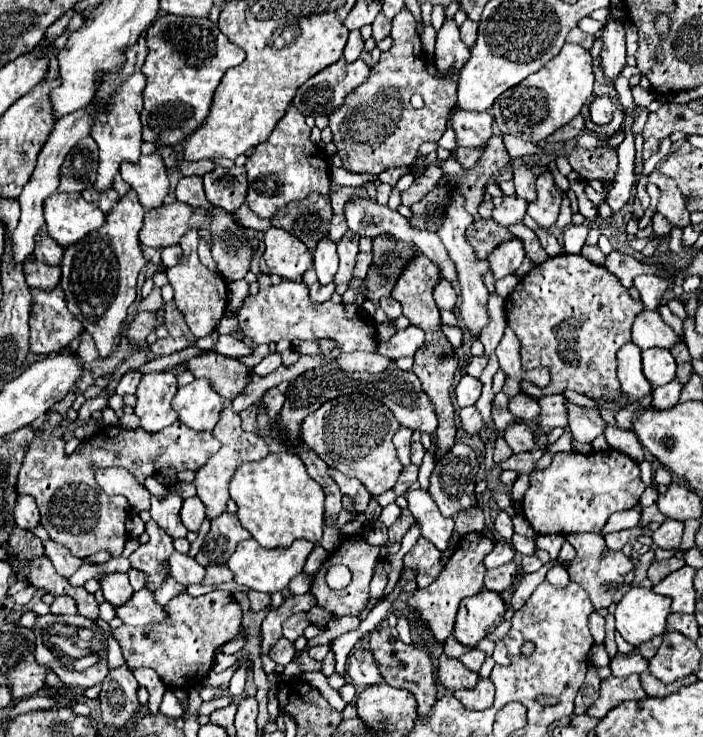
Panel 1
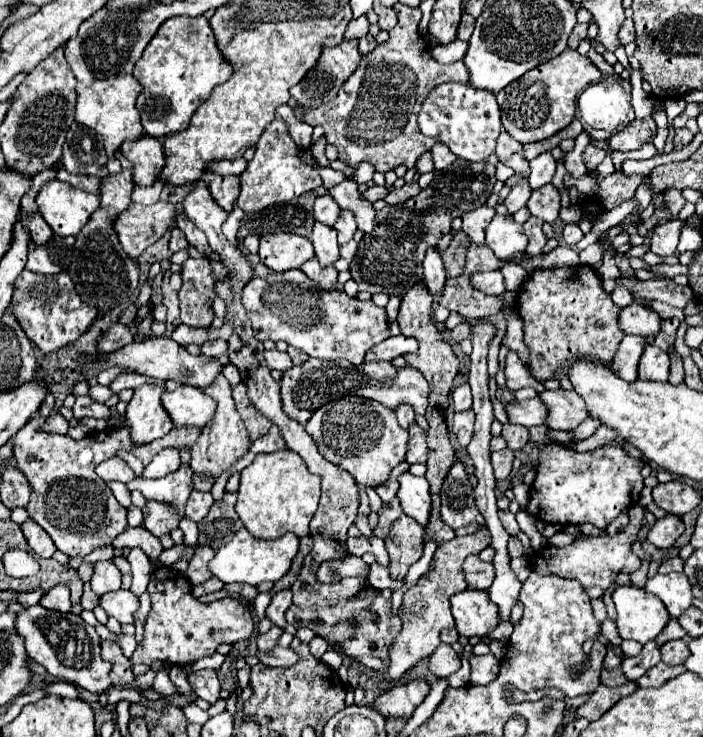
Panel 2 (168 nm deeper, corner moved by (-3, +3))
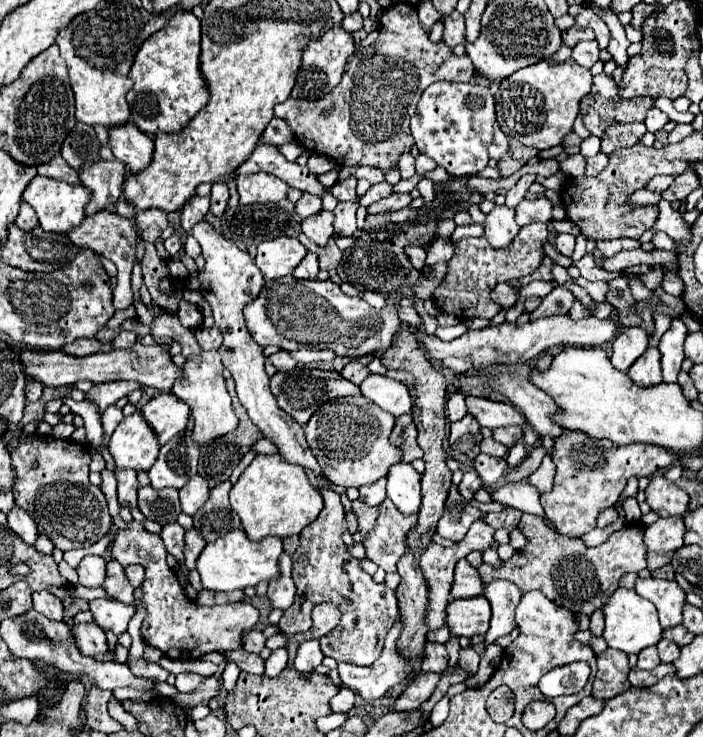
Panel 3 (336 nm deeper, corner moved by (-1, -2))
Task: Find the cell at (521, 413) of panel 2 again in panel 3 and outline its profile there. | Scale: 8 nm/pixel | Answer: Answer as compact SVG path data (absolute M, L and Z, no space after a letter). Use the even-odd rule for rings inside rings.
M465 397L467 413L477 419L481 427L497 429L505 425L517 425L517 427L527 427L525 417L509 403L499 403L499 401L489 401L481 397Z

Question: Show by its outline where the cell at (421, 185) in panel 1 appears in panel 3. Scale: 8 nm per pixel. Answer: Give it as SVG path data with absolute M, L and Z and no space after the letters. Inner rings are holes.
M391 193L389 197L385 197L385 199L369 205L369 207L367 207L367 213L375 215L375 213L397 211L397 209L405 209L409 203L411 203L411 195L409 195L409 193L405 193L405 195L401 195L401 193Z

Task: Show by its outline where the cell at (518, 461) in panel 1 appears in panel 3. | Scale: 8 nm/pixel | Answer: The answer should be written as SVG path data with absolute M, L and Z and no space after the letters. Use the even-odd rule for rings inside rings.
M479 453L475 459L473 459L473 469L477 471L477 475L481 477L481 481L485 485L493 485L497 483L505 471L507 471L507 461L501 457L491 457L491 455L485 455L485 453Z

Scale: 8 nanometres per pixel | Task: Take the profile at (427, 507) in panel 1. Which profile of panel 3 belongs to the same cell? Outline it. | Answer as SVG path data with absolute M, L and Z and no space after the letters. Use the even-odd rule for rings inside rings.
M395 463L387 473L387 497L399 511L417 513L417 507L421 507L421 475L407 463Z

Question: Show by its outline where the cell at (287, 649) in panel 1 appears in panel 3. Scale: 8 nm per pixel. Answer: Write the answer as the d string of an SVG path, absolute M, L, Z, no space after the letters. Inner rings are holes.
M257 629L247 631L247 633L241 635L241 647L249 653L259 653L263 649L263 645L265 645L265 635Z

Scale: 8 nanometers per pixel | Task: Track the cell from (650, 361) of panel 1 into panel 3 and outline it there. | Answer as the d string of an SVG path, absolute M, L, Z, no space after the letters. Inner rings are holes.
M649 347L627 371L629 379L633 379L639 387L653 387L663 381L661 377L661 353L655 347Z

